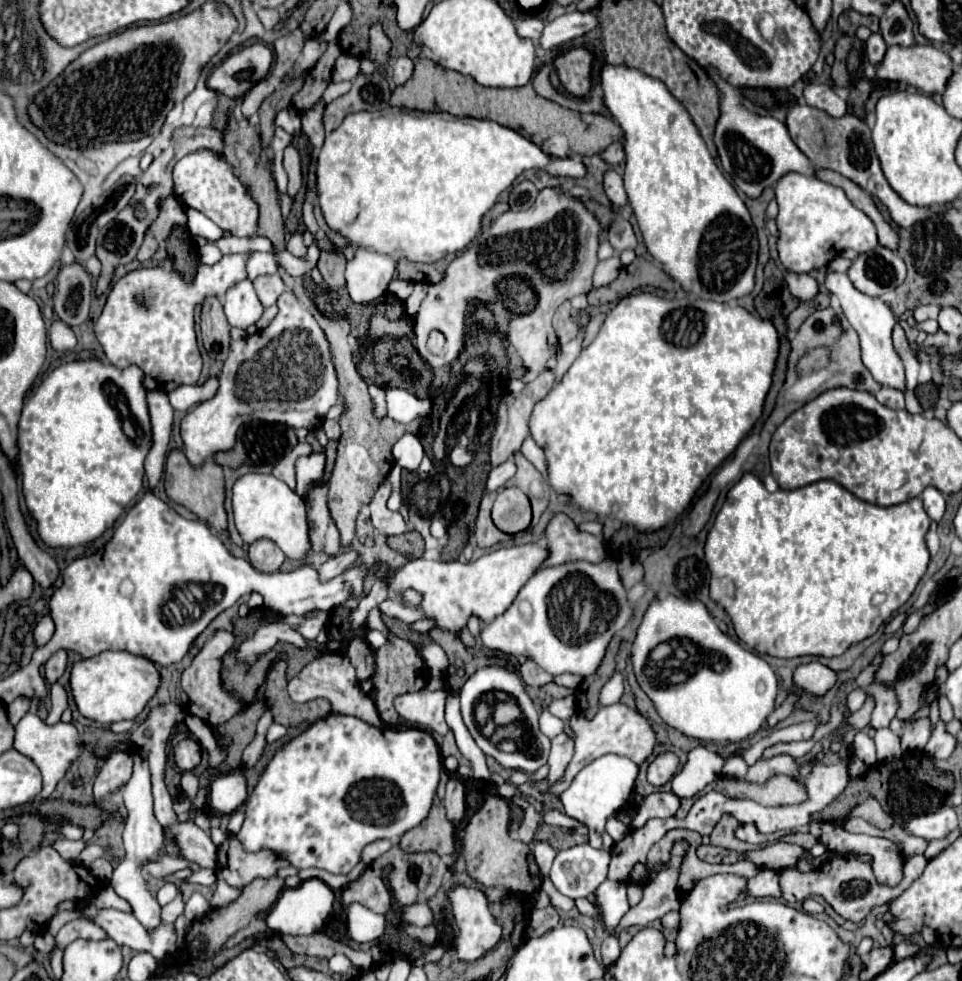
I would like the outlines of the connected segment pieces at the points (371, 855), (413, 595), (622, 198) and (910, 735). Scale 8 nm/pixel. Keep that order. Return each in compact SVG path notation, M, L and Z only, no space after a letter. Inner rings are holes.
M387 839L373 841L373 843L369 843L369 845L363 849L363 853L361 853L361 861L369 865L371 861L375 861L377 857L381 857L381 855L387 853L389 849L391 849L391 841L387 841Z
M407 589L407 591L403 591L403 595L401 595L401 605L405 605L405 607L411 607L411 609L417 609L419 607L419 603L421 603L421 593L417 593L415 589Z
M609 169L605 175L603 175L603 189L607 193L607 197L611 199L611 203L615 207L623 207L629 199L627 199L627 193L625 193L625 187L623 187L623 179L619 173L615 173L613 169Z
M919 719L911 725L907 725L903 729L903 735L901 735L901 749L905 753L909 751L923 751L923 747L927 745L929 741L929 735L931 735L931 729L929 729L929 719Z

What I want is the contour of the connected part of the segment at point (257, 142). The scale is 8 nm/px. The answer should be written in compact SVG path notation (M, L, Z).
M233 115L227 119L227 129L223 131L223 155L225 159L231 163L231 167L235 169L235 173L239 175L239 179L249 187L253 199L259 203L261 207L261 215L259 215L259 227L257 227L257 235L261 237L269 237L275 245L275 251L285 249L285 229L283 229L283 217L281 217L281 209L277 203L277 185L271 173L269 163L263 159L263 147L261 147L261 139L259 139L259 129L255 125L255 121L251 119L235 119Z

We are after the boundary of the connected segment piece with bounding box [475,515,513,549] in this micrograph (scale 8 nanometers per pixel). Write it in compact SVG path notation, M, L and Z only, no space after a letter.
M479 515L479 519L477 519L475 537L479 537L477 545L479 545L479 547L483 547L483 549L487 549L487 547L493 547L493 545L497 545L497 543L503 543L503 541L511 541L511 539L513 539L511 535L501 533L501 531L493 525L491 517L487 519L485 515Z

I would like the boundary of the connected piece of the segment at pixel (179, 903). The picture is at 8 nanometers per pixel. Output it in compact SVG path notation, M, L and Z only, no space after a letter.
M178 895L173 903L169 903L161 908L161 919L165 923L174 923L184 912L185 903L181 895Z

